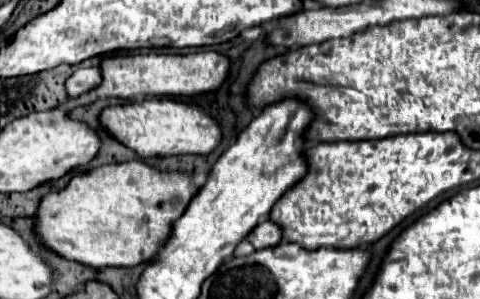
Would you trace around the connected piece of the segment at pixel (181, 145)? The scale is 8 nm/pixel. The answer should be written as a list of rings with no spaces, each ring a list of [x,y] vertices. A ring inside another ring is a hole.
[[[147,97],[141,103],[111,105],[99,115],[103,129],[121,145],[133,149],[139,157],[169,157],[169,155],[207,155],[221,141],[221,127],[195,105]]]

